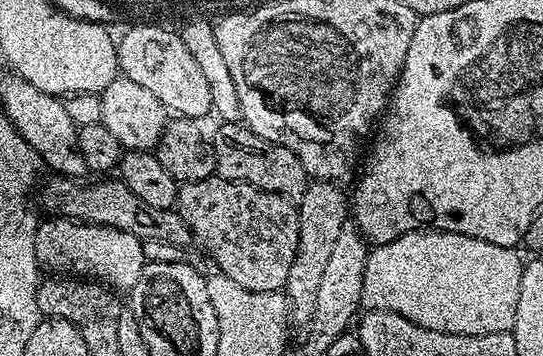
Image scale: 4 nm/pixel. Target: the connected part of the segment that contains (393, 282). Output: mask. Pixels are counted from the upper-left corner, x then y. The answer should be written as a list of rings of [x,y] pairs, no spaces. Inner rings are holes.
[[[408,232],[391,242],[376,245],[370,251],[363,278],[364,307],[374,308],[378,314],[394,312],[424,328],[460,336],[482,336],[492,332],[510,331],[515,322],[523,267],[523,260],[517,254],[517,248],[495,246],[491,242],[454,232]]]

